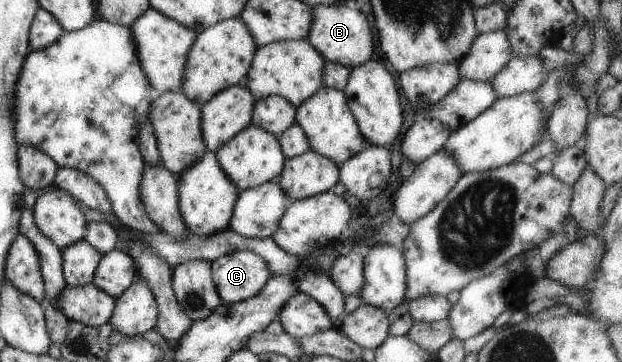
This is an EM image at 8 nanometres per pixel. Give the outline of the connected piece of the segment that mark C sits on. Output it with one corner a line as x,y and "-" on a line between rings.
231,251
210,266
217,295
226,304
255,295
271,277
265,260
250,251

